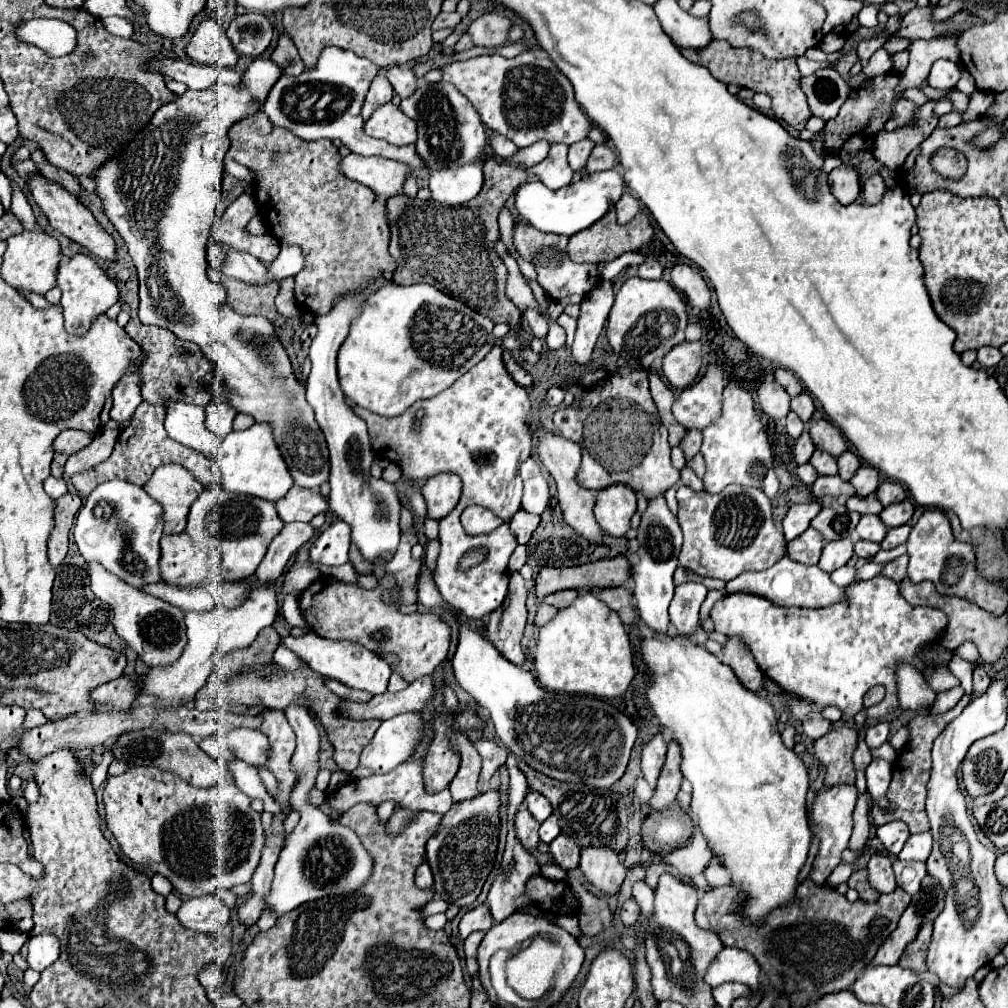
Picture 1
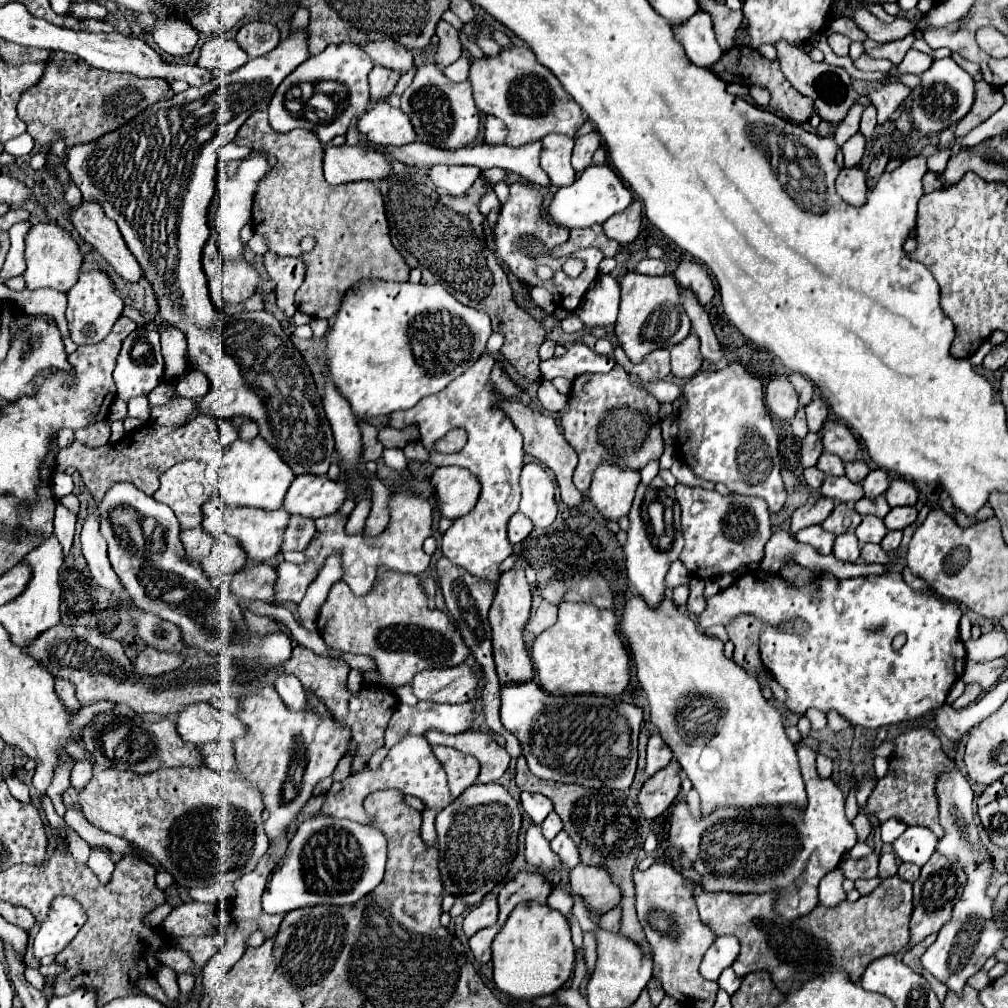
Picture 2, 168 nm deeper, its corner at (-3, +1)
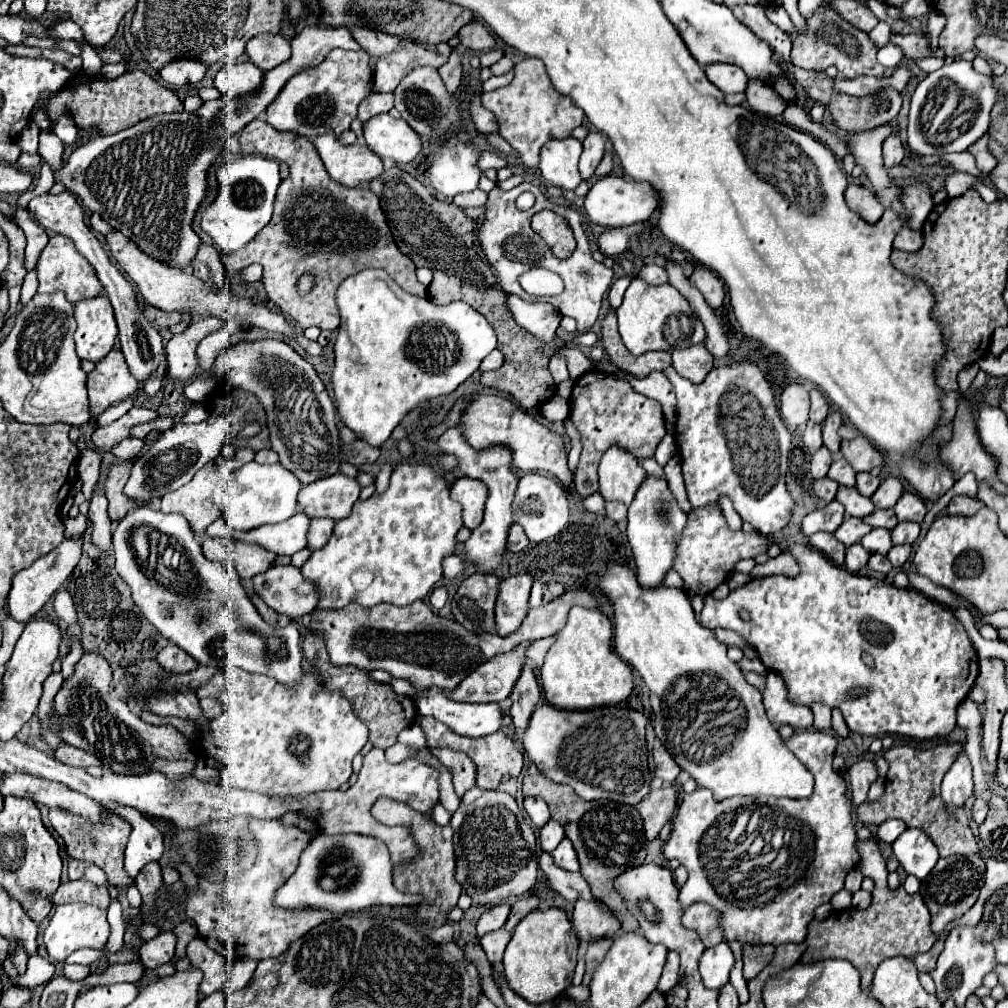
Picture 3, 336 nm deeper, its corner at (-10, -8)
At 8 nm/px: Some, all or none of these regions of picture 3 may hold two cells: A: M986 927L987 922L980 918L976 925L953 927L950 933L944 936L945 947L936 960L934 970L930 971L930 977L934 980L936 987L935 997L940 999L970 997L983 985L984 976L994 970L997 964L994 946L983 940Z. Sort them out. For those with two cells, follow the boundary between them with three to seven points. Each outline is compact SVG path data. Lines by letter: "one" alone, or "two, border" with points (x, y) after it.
A: one

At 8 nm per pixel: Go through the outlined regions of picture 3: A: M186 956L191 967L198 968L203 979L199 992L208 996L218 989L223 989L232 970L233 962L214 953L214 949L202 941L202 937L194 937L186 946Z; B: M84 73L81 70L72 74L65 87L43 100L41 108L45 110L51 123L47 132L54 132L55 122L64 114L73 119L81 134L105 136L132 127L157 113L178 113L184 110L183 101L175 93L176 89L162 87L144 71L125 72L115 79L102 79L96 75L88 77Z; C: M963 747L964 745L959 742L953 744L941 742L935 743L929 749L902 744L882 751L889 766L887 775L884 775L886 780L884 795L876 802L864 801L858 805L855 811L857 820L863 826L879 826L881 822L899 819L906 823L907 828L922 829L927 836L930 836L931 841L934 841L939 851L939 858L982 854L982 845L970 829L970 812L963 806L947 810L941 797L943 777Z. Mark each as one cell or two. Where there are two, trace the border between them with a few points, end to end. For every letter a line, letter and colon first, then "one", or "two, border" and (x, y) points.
A: one
B: one
C: one

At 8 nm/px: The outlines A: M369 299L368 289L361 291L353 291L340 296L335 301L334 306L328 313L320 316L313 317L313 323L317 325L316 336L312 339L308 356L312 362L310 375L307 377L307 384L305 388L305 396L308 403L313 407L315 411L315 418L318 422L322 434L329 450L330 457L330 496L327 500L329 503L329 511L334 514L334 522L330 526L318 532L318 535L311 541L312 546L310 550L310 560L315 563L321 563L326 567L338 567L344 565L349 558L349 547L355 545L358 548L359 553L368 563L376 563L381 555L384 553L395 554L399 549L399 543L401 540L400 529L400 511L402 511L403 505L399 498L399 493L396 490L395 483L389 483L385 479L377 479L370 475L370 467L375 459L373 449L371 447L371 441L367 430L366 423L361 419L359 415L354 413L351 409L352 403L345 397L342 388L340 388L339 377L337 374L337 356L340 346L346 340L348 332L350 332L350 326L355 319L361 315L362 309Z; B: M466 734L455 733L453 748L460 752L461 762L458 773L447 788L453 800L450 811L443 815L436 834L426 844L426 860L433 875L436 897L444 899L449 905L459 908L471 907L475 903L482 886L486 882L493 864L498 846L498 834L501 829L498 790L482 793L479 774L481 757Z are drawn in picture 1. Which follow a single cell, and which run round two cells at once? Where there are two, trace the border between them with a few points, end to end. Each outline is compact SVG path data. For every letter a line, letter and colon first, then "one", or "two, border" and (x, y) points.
A: two, border (335, 519), (340, 519), (348, 525), (348, 535), (351, 542)
B: two, border (481, 793), (472, 798), (453, 802)

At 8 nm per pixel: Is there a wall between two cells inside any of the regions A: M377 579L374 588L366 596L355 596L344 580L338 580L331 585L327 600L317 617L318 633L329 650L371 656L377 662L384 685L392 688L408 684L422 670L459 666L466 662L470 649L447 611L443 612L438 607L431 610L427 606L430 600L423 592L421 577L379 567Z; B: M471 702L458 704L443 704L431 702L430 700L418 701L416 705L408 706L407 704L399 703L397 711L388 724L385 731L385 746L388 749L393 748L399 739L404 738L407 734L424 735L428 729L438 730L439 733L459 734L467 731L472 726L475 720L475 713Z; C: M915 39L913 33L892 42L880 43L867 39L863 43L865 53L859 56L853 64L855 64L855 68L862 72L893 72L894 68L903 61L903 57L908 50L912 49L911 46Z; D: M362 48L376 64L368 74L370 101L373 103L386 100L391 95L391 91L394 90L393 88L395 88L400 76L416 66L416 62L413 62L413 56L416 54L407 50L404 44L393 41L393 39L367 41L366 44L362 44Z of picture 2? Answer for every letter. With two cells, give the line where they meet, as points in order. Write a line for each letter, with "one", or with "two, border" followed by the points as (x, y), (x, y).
A: one
B: one
C: two, border (865, 54), (888, 59), (894, 67)
D: two, border (376, 65), (398, 69), (402, 73)

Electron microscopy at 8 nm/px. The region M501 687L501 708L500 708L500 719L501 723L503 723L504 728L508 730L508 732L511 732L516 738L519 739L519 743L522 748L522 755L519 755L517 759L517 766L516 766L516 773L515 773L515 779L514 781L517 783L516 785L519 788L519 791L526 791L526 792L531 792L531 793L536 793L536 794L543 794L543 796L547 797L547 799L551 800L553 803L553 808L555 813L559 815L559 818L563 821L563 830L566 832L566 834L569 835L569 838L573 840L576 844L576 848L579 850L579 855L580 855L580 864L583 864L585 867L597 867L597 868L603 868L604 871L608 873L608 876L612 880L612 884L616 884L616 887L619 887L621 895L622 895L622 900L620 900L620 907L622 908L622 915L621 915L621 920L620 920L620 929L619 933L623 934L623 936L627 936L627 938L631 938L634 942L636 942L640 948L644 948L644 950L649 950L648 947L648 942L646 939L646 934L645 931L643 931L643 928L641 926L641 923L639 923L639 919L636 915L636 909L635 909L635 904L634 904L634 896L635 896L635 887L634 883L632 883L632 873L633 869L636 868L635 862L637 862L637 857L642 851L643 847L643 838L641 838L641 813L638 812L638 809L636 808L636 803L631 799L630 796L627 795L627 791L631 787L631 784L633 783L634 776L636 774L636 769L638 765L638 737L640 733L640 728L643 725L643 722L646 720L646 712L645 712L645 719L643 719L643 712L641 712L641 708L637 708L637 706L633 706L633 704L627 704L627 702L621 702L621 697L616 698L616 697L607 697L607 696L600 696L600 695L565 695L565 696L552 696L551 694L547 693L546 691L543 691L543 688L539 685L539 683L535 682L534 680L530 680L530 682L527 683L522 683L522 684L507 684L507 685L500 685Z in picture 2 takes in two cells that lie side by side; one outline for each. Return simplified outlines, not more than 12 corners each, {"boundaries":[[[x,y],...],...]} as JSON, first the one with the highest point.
{"boundaries":[[[500,685],[534,776],[628,791],[641,708]],[[534,776],[519,791],[543,794],[579,850],[619,887],[619,933],[649,950],[632,883],[641,813],[626,791]]]}

